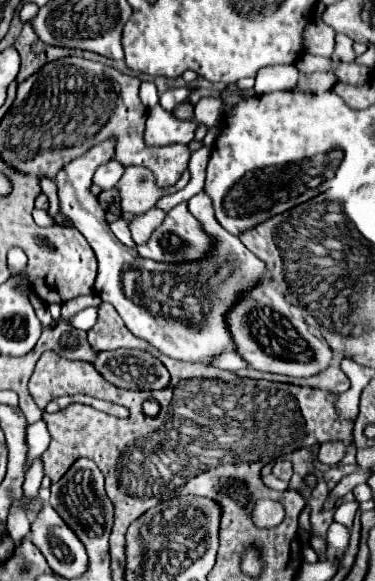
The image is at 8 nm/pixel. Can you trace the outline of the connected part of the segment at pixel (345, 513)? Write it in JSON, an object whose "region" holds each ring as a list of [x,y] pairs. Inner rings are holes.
{"region":[[[351,500],[351,502],[343,502],[337,510],[335,510],[335,520],[345,524],[345,526],[351,526],[353,524],[353,518],[355,518],[355,512],[359,508],[359,502],[357,500]]]}

